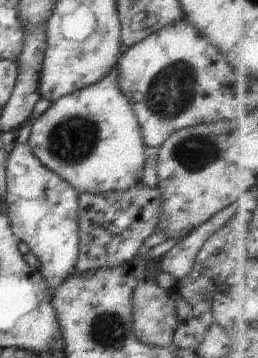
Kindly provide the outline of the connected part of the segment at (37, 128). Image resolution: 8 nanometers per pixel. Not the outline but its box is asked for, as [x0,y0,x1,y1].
[27,67,148,195]

